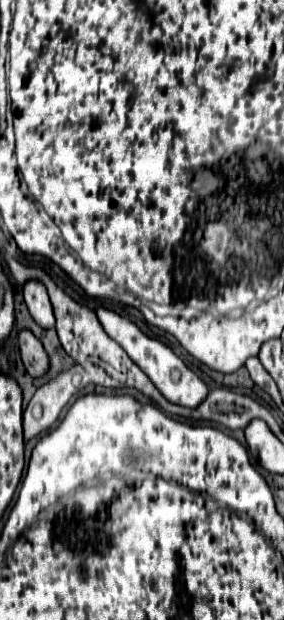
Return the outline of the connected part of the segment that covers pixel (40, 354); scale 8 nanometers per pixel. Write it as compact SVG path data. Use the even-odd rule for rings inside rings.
M20 329L18 343L20 343L20 355L22 355L22 363L24 363L26 371L32 377L44 375L44 371L48 369L48 355L46 355L42 343L34 337L34 333L28 329Z

